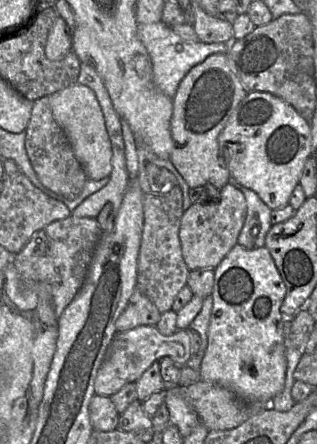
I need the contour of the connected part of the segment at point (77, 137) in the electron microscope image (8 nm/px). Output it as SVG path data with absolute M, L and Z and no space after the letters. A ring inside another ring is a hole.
M75 83L48 96L48 100L54 119L65 133L88 179L100 180L108 177L112 170L112 147L94 92L84 85Z

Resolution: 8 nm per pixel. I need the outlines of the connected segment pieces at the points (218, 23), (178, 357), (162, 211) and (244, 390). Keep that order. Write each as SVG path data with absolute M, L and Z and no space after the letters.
M191 3L194 9L194 30L198 41L211 43L230 43L233 38L232 24L218 17L208 15L203 9Z
M141 325L118 332L113 337L94 382L95 395L111 396L128 383L136 382L152 363L170 357L177 365L185 365L191 358L189 328L163 335L155 326Z
M173 187L168 192L143 195L143 230L137 261L137 288L148 297L162 314L172 310L179 291L187 285L190 272L182 256L179 230L182 208L182 192Z
M236 244L214 268L213 307L208 327L208 341L199 369L200 379L218 384L248 402L271 402L282 391L287 368L284 317L281 303L286 294L285 284L274 260L265 247L246 249Z

